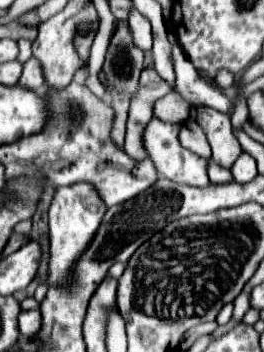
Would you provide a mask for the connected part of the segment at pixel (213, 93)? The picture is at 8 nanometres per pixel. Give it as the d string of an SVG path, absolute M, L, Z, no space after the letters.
M174 46L172 60L174 60L174 68L176 68L178 92L184 96L184 100L188 100L192 104L216 108L222 114L228 114L232 110L232 100L222 90L218 90L214 84L202 80L200 76L196 76L194 66L190 64L190 60L186 60L186 54L182 52L180 46Z

